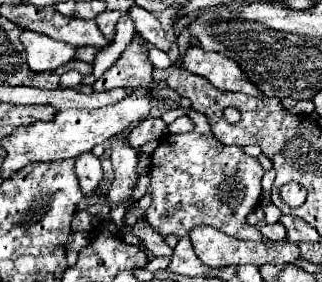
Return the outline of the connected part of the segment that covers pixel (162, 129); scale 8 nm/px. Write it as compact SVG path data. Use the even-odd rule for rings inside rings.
M146 117L144 121L140 121L128 135L128 141L138 149L144 143L152 141L152 139L160 139L162 135L168 133L168 125L160 119L160 117Z

